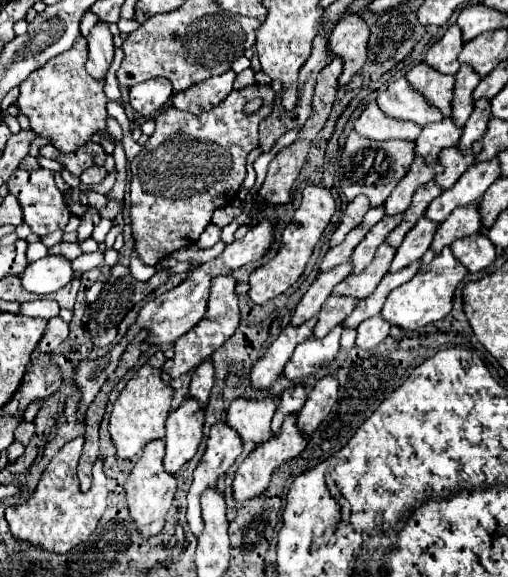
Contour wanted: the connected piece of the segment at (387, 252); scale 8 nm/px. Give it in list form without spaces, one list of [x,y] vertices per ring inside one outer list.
[[[382,243],[378,247],[374,259],[370,261],[370,265],[362,273],[350,275],[342,283],[338,283],[332,291],[332,295],[346,295],[346,297],[352,297],[356,301],[362,301],[368,295],[372,295],[372,291],[378,287],[380,279],[388,273],[388,267],[390,267],[394,253],[396,251],[390,245]]]

